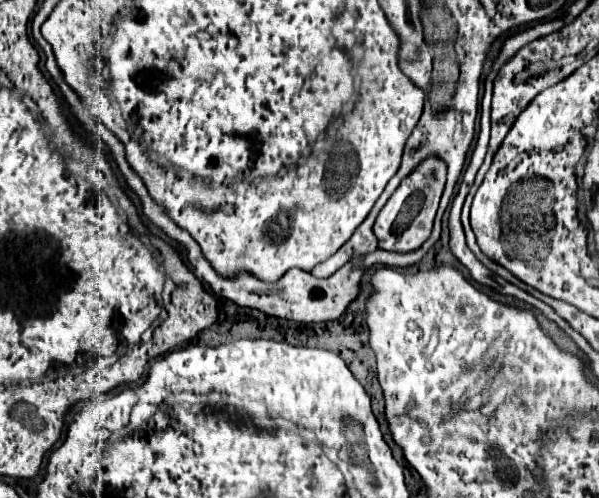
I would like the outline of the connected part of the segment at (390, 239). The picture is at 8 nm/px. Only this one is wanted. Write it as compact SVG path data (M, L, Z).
M430 156L400 184L400 188L392 194L392 198L386 202L386 206L380 210L374 222L374 234L378 238L380 250L410 252L418 250L430 238L444 182L446 182L446 164L436 156Z

